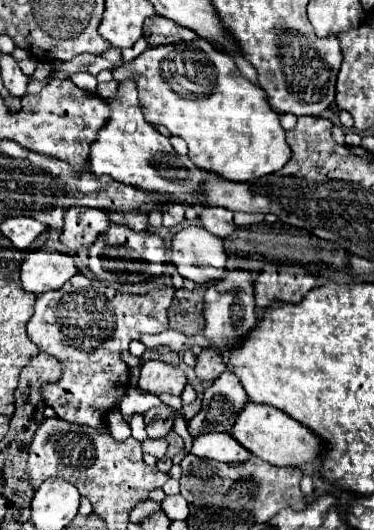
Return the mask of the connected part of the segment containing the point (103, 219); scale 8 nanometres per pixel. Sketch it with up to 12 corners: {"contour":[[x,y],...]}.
{"contour":[[71,207],[59,241],[71,253],[107,231],[107,213]]}

